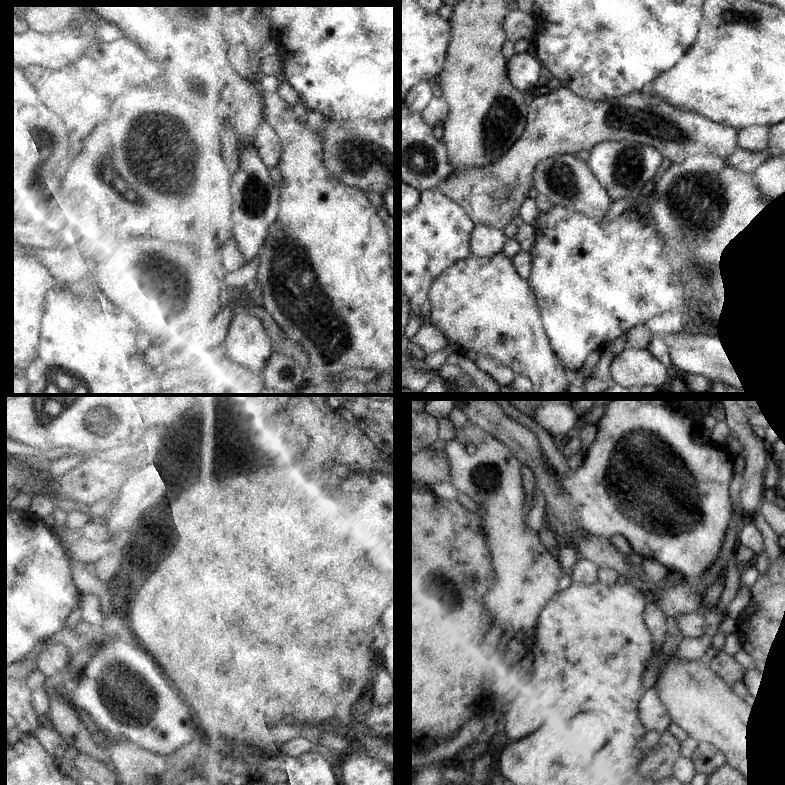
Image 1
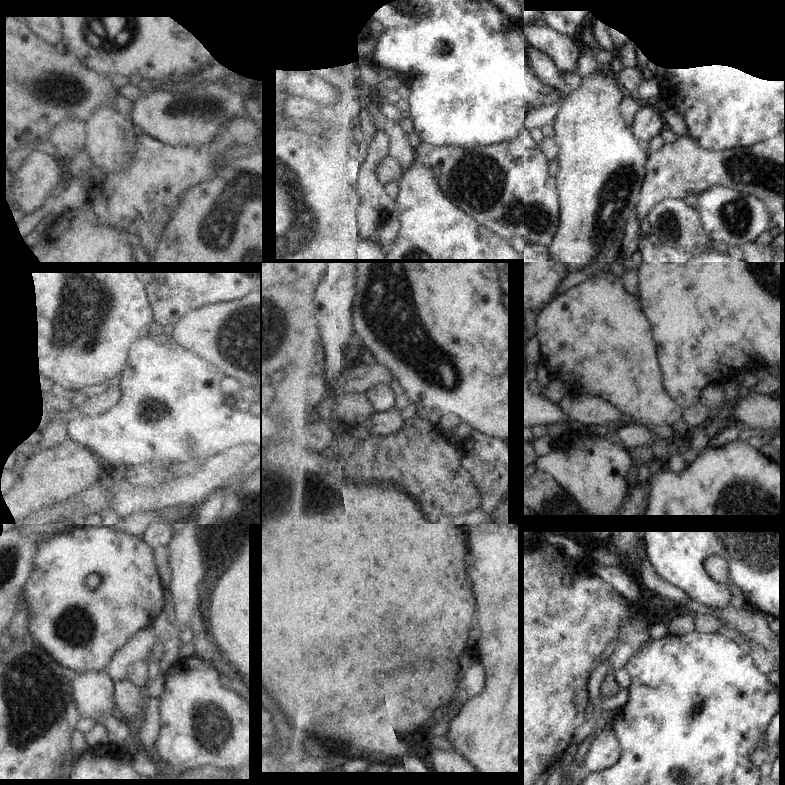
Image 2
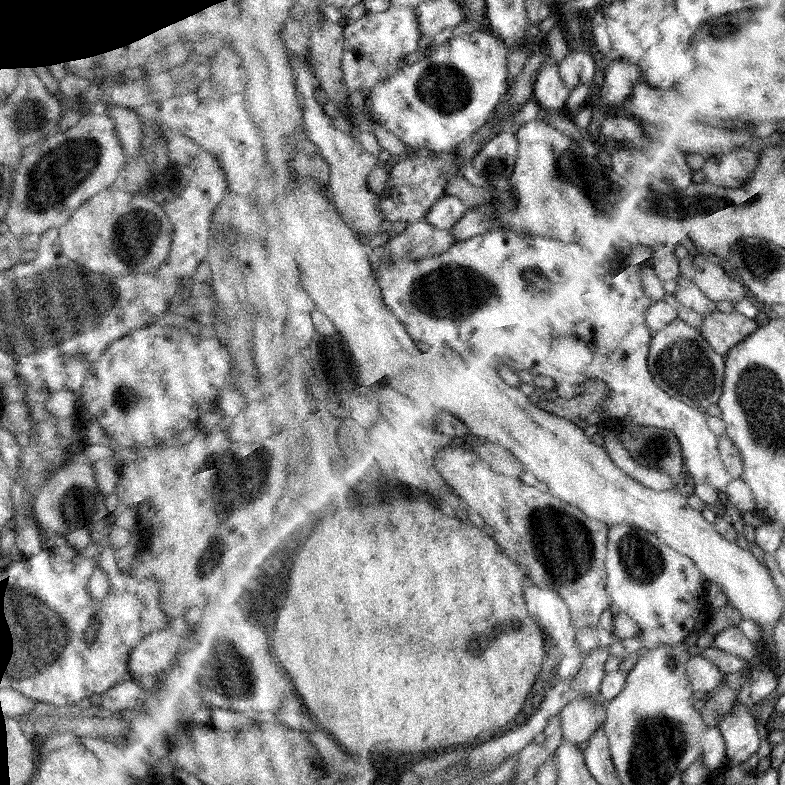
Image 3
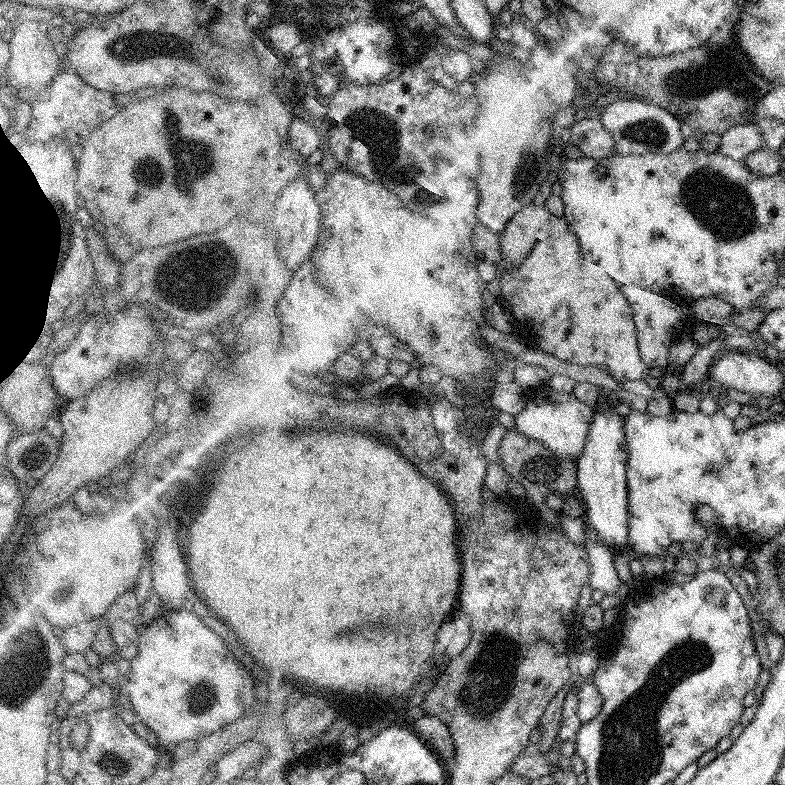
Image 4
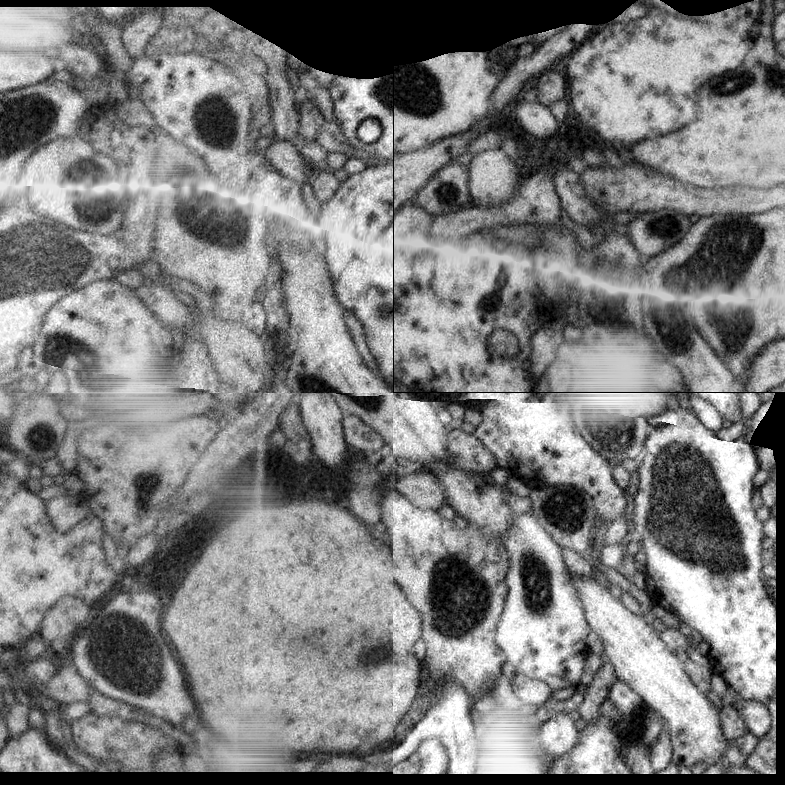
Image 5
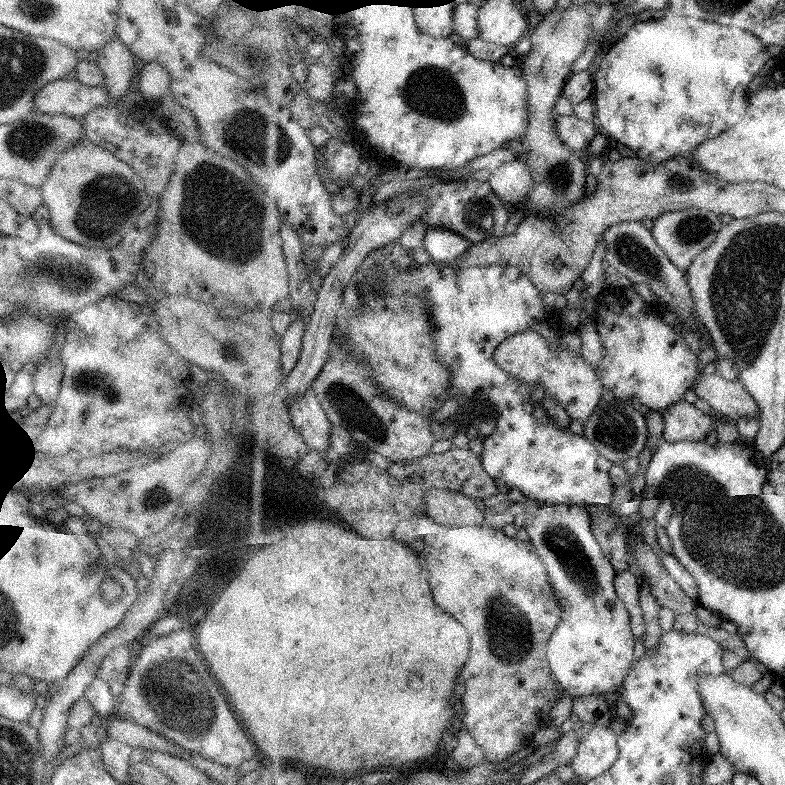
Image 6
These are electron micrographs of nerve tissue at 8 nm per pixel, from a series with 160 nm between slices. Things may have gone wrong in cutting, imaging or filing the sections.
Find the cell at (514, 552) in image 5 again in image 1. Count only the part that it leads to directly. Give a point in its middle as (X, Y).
(528, 574)

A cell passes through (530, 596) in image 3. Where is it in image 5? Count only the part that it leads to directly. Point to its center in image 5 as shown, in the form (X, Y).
(450, 720)

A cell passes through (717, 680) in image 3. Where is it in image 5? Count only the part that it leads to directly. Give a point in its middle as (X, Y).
(557, 736)

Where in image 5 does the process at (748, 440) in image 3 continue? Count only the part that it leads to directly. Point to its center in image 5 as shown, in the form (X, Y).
(694, 510)

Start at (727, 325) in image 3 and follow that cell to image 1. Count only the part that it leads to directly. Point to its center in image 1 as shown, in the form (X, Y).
(634, 368)

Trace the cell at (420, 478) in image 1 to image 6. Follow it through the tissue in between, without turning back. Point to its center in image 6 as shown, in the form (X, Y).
(450, 509)

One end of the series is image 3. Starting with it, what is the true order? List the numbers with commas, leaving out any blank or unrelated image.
3, 5, 6, 1, 2, 4

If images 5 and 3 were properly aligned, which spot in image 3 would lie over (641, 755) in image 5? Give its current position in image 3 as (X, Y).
(772, 686)

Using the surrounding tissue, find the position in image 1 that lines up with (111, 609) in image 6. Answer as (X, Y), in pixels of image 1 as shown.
(44, 597)

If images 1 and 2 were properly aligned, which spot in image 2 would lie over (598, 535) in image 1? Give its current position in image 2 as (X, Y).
(695, 577)

